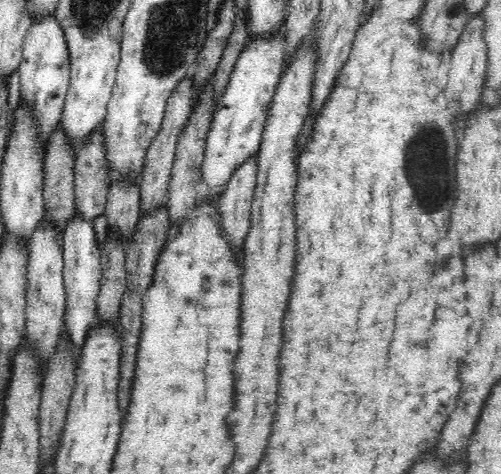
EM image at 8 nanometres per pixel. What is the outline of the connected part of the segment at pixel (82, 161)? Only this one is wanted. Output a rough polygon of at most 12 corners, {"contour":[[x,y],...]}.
{"contour":[[102,129],[74,165],[75,215],[92,224],[103,215],[107,182]]}

